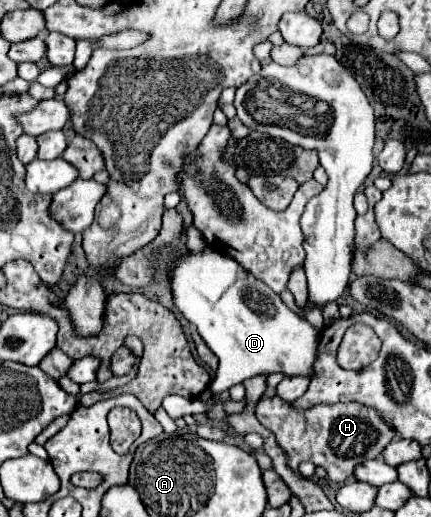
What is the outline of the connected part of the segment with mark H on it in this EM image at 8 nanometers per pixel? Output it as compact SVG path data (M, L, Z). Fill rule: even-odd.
M263 396L257 402L257 420L275 434L277 444L287 452L291 470L303 460L323 466L331 482L345 482L353 468L365 460L377 458L383 454L385 446L395 438L395 432L377 410L369 406L359 406L357 402L337 402L337 404L317 404L311 410L297 412L287 406L279 396Z

